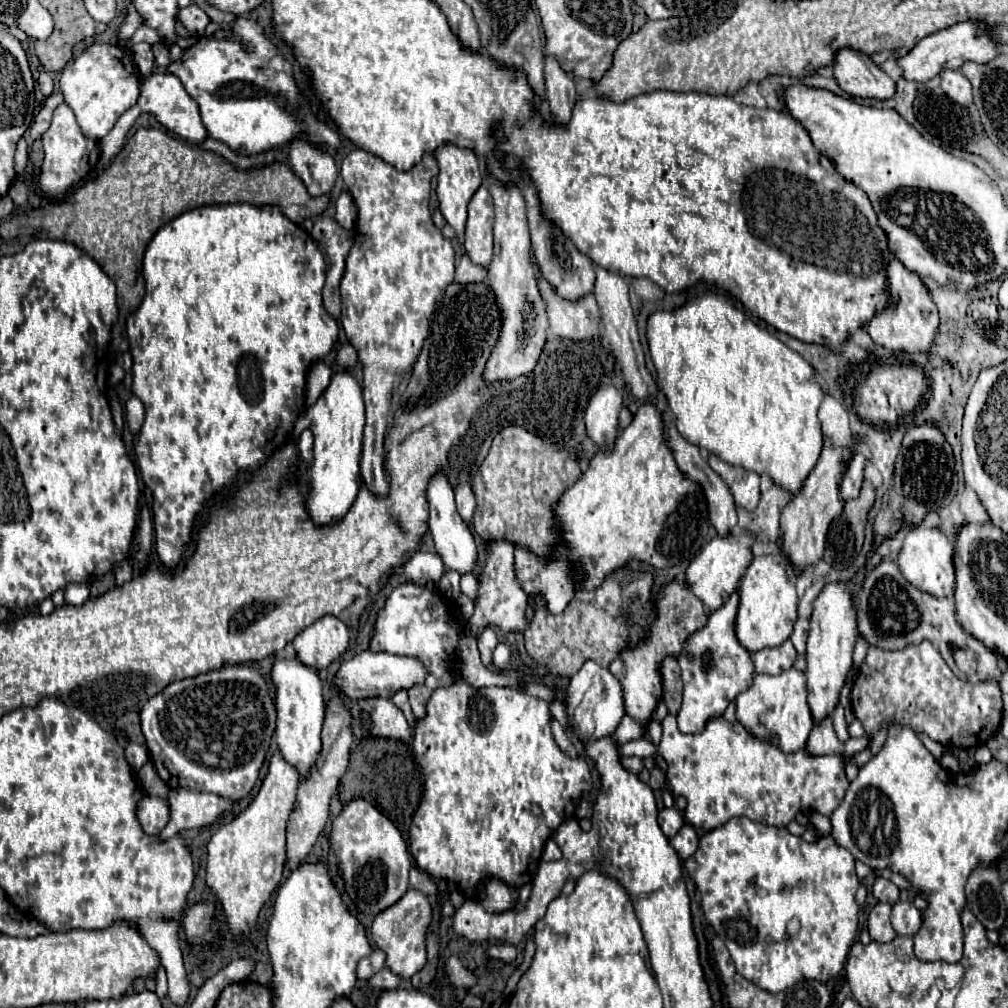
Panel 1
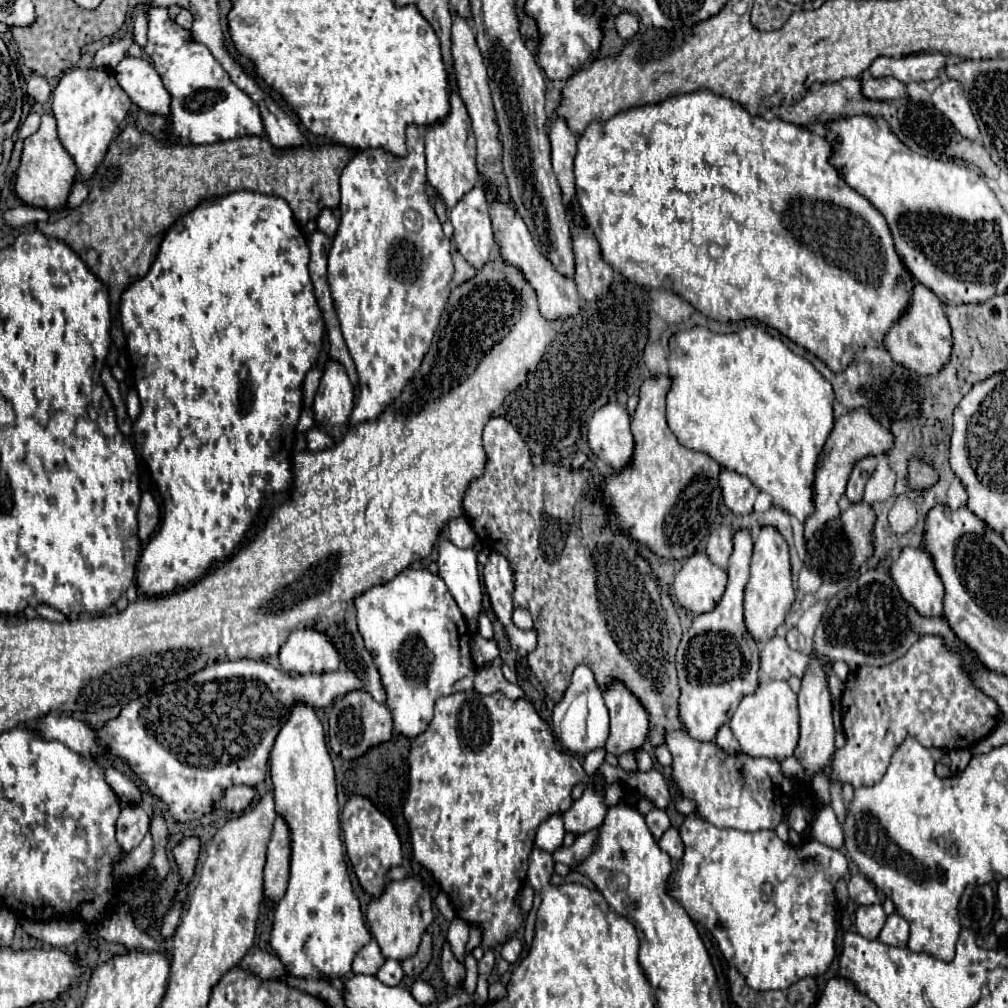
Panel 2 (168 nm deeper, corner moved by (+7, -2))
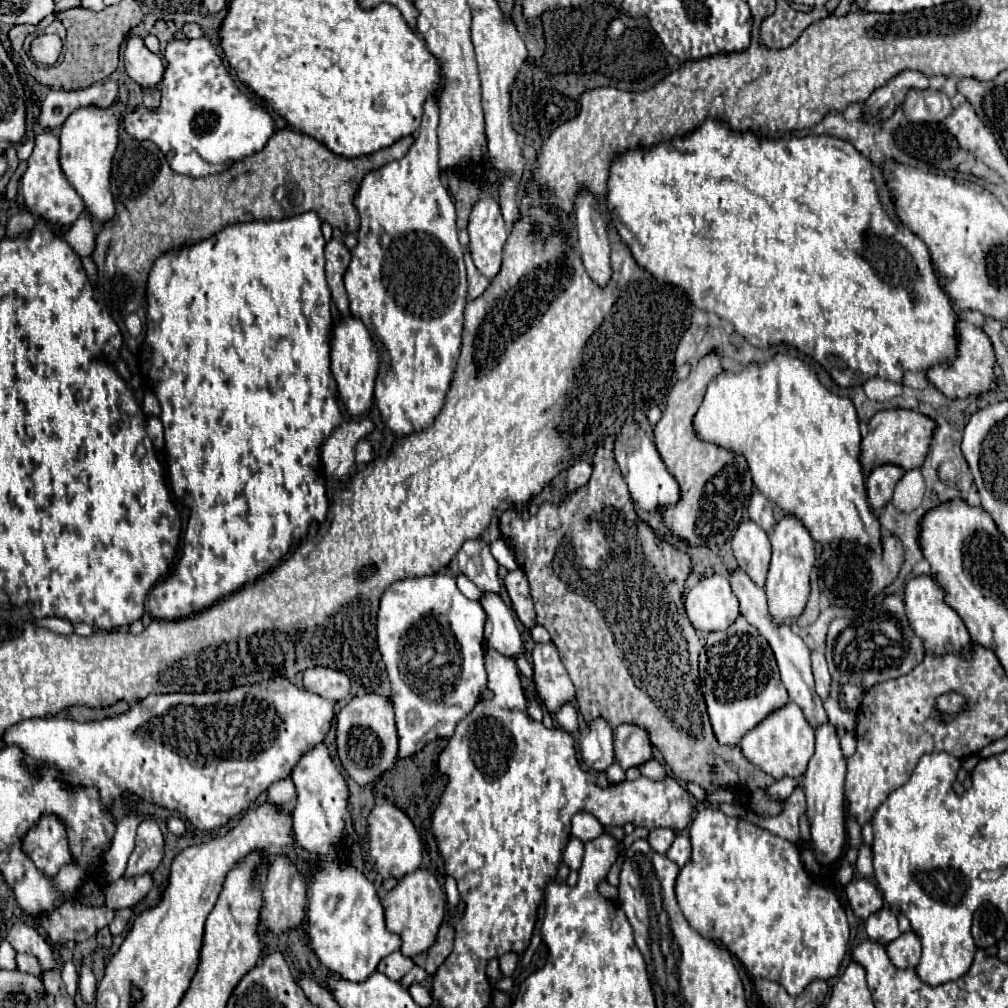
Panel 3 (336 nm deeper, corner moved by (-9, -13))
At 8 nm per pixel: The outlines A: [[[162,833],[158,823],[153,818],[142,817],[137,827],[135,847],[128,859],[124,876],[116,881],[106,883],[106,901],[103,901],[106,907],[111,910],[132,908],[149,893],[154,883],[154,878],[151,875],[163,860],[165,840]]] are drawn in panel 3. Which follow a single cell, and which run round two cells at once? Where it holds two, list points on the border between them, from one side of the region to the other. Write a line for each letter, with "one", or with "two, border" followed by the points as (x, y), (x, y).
A: two, border (151, 874), (140, 874), (131, 877), (123, 876)

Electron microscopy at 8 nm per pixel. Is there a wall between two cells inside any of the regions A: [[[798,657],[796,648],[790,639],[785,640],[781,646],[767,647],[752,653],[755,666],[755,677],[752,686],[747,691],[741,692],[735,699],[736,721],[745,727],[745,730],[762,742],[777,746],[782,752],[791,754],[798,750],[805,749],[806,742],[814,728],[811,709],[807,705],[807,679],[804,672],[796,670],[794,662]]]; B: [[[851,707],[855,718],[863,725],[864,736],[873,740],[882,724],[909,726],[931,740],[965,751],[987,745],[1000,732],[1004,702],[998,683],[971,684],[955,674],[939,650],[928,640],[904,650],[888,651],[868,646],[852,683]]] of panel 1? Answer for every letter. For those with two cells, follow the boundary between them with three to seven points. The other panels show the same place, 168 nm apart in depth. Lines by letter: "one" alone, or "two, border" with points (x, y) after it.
A: two, border (794, 667), (776, 674), (756, 674)
B: one

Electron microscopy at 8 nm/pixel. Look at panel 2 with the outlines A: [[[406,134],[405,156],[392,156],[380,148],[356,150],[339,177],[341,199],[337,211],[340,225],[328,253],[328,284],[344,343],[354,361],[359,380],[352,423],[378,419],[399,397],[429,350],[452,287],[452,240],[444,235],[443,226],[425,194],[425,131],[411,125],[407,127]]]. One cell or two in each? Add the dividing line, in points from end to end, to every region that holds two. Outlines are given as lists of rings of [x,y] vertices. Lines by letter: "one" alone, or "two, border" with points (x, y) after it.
A: one

